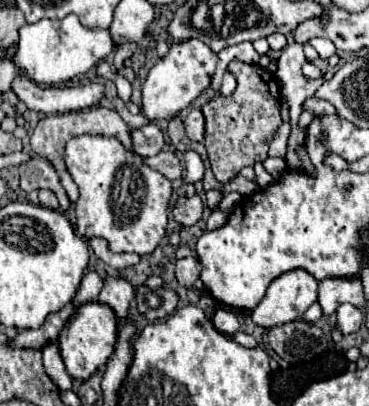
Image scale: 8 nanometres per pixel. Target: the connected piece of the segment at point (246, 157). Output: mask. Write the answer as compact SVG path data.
M233 61L229 71L237 77L237 89L233 95L215 95L203 105L205 115L205 149L213 175L219 183L229 183L239 175L243 167L253 167L267 159L269 141L281 123L279 117L279 83L277 77L261 65L247 65Z

